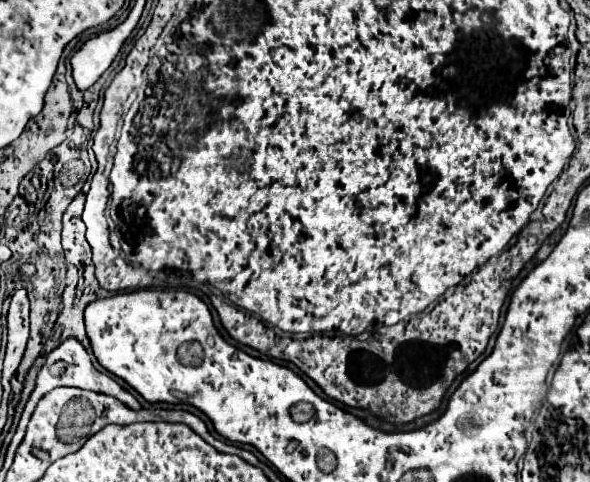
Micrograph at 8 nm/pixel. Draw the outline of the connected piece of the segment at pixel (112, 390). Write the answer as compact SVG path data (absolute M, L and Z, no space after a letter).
M70 336L70 338L62 340L62 342L46 356L44 366L40 368L40 372L38 372L38 376L36 376L36 388L32 390L32 394L30 394L30 398L28 398L28 402L26 402L26 408L24 408L24 412L22 412L20 428L22 428L24 422L28 422L28 418L30 418L32 410L34 410L36 402L38 402L48 390L52 390L52 388L56 388L56 386L78 386L78 388L84 388L84 390L102 392L102 394L108 394L108 396L118 398L118 400L124 402L128 408L134 408L134 410L140 408L140 402L138 402L126 388L122 388L110 374L104 374L104 372L100 372L100 370L94 368L92 356L86 352L86 348L82 346L82 342L80 342L76 336Z

